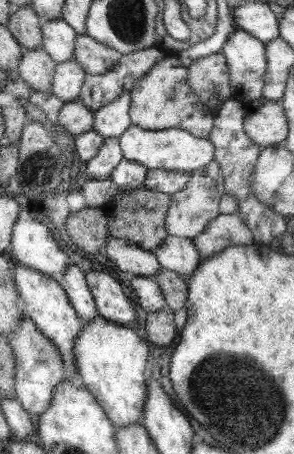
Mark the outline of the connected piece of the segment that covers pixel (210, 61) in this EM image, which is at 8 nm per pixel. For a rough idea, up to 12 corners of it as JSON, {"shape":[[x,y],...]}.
{"shape":[[220,52],[194,60],[187,81],[209,110],[233,92]]}

